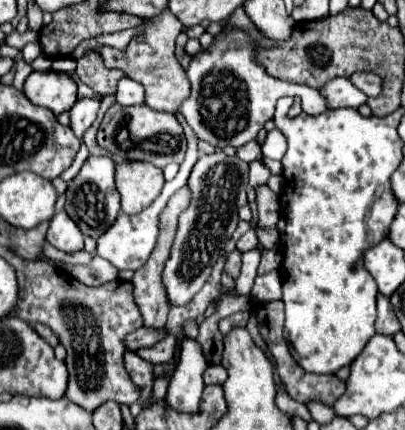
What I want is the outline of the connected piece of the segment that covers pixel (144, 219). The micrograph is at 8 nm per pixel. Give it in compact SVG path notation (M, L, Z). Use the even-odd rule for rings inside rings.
M184 123L184 133L186 133L186 141L188 141L188 151L186 151L184 163L180 165L178 175L176 175L172 181L166 181L166 183L164 183L164 189L162 189L160 197L158 197L148 209L144 209L144 211L140 211L140 213L136 213L136 215L120 213L118 219L114 221L114 225L112 225L108 231L104 231L102 237L98 239L96 255L100 255L102 259L110 261L110 263L112 263L116 269L120 269L120 271L124 271L124 269L136 271L136 269L140 269L140 267L146 263L146 259L150 257L150 253L152 253L152 249L154 249L154 245L156 245L158 233L160 233L160 229L158 229L158 215L160 215L160 211L164 209L164 205L168 203L168 199L172 197L172 193L176 193L180 187L186 185L188 175L190 175L194 163L196 163L198 157L200 157L200 151L198 151L198 137L190 131L190 127L188 127L186 123Z

